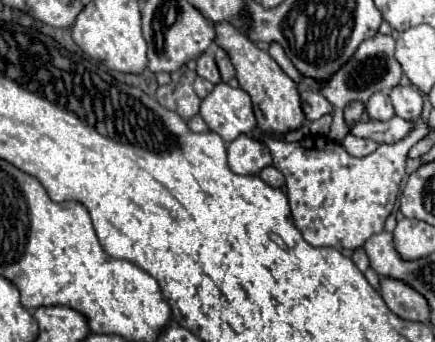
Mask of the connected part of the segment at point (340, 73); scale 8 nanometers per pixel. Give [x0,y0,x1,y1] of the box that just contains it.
[302,33,402,143]

